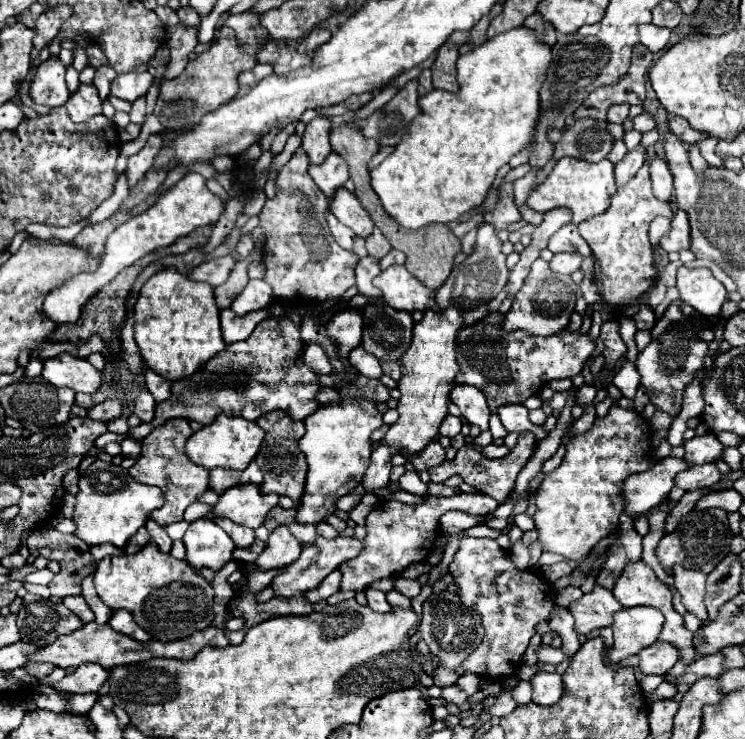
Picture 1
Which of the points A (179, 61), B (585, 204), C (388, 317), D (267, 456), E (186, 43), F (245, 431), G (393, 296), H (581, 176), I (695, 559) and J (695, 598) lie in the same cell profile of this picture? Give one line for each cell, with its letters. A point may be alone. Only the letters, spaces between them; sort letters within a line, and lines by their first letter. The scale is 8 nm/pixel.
A E
B H
C
D
F
G
I
J

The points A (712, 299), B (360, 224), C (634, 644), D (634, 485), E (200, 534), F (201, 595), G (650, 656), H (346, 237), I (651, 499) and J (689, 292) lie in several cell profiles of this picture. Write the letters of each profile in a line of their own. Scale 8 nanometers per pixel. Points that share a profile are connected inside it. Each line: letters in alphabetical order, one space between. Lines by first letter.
A J
B
C
D I
E
F
G
H

